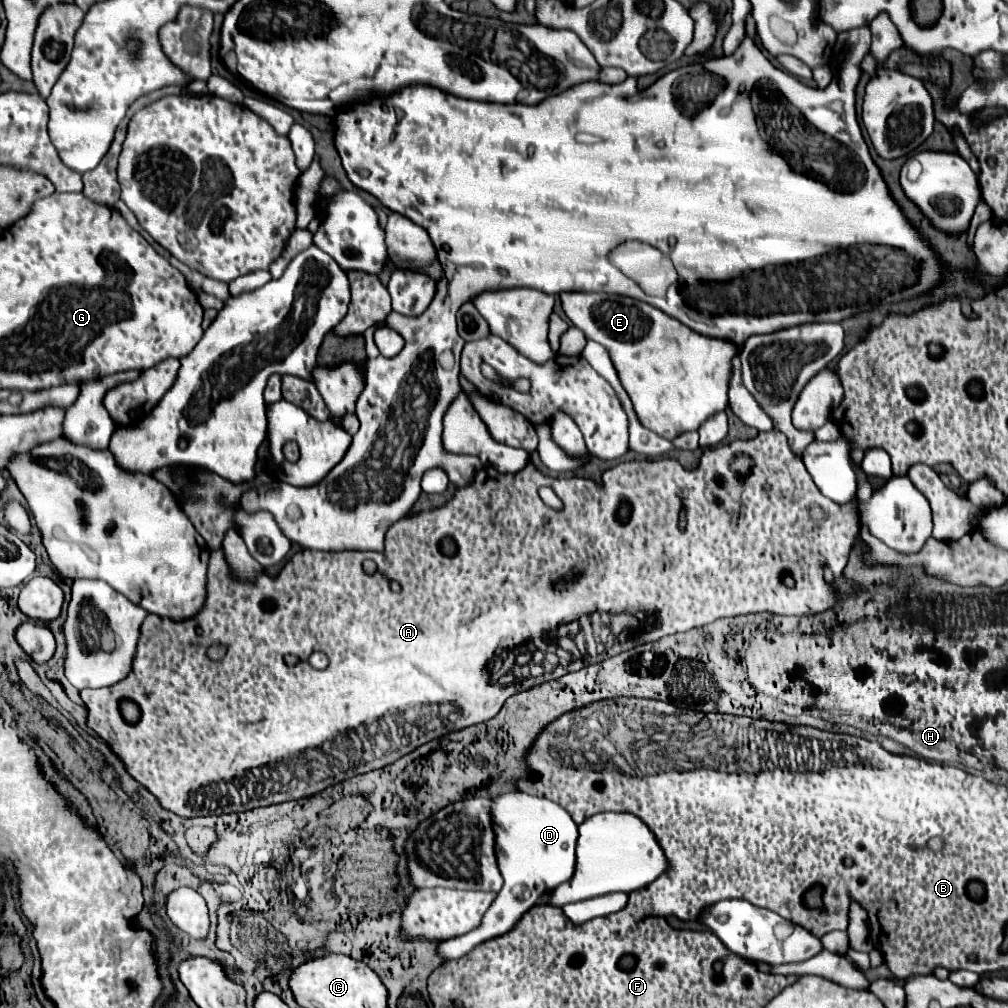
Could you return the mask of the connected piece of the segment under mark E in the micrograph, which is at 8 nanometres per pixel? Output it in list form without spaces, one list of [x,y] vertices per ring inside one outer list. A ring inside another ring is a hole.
[[[564,292],[562,308],[576,328],[580,328],[588,340],[602,344],[612,358],[618,378],[628,392],[634,412],[640,424],[666,440],[674,440],[682,432],[698,430],[708,418],[728,408],[728,384],[732,378],[732,358],[738,356],[740,348],[722,338],[710,338],[686,328],[686,324],[670,318],[666,312],[628,298],[628,296],[602,296],[598,292]]]

